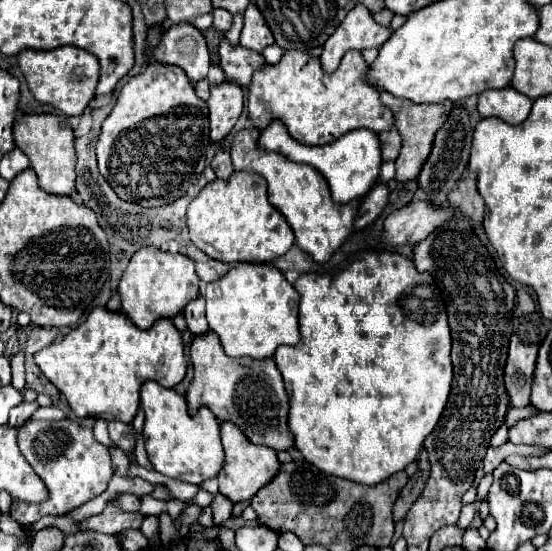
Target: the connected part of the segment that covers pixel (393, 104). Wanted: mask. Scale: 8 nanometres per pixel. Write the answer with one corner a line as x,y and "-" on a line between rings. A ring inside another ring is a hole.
381,90
381,102
395,114
395,126
403,138
403,146
401,146
401,152
399,152
399,158
395,160
397,162
397,180
415,180
423,162
427,160
429,152
431,152
431,144
433,144
433,136
435,132
443,126
445,118
449,116
453,104
449,100
441,102
441,104
429,104
429,106
419,106
415,102
409,102
409,100
401,100
401,98
395,98
393,94

